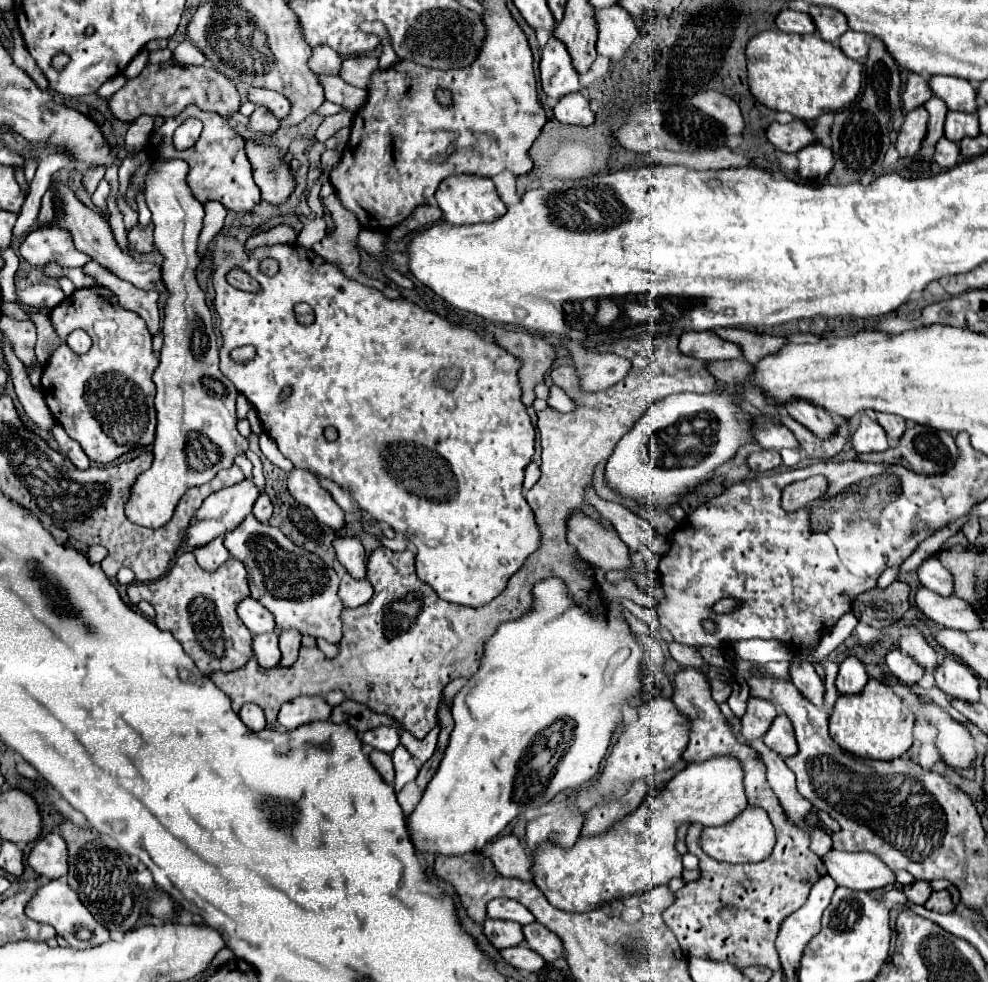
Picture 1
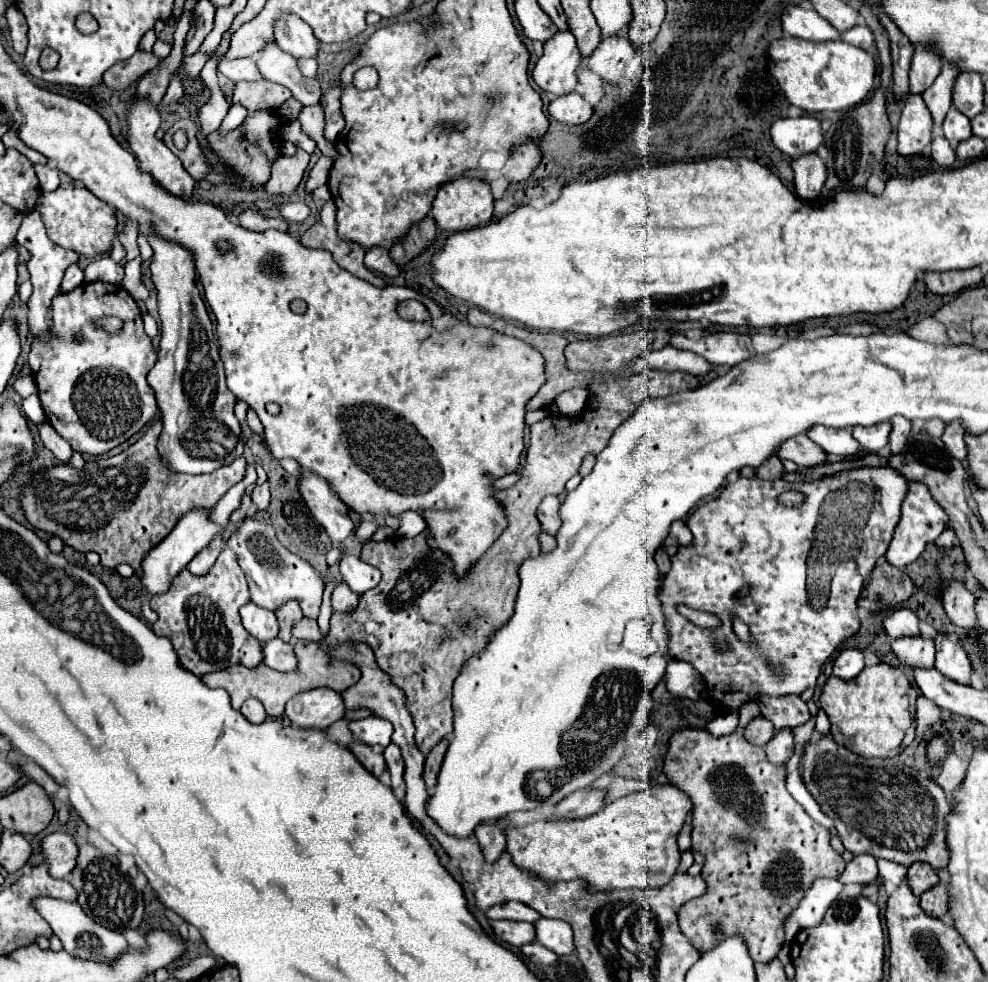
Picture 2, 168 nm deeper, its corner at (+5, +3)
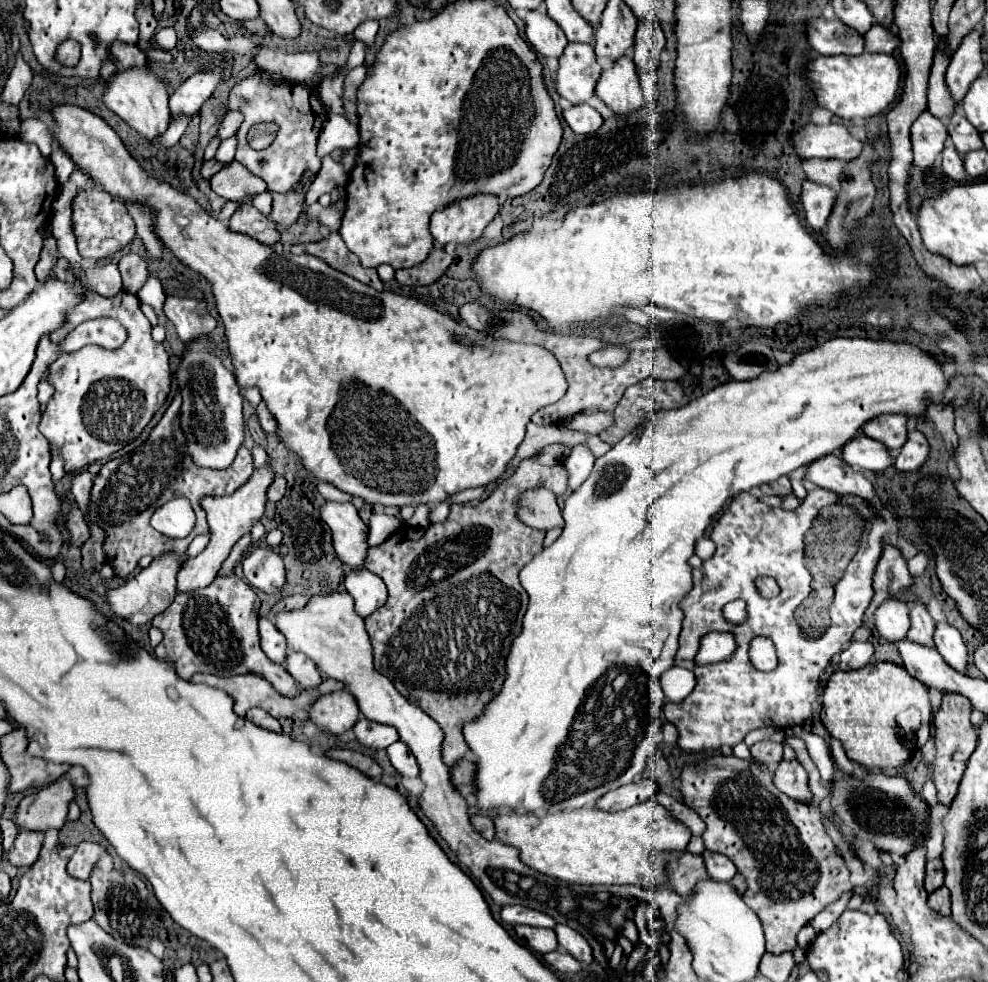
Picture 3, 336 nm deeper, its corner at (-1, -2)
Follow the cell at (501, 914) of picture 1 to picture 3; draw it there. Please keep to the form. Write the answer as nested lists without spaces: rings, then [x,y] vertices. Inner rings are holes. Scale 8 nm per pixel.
[[[505,906],[501,910],[501,918],[507,924],[527,924],[527,926],[541,926],[541,928],[553,928],[557,924],[551,916],[525,906]]]

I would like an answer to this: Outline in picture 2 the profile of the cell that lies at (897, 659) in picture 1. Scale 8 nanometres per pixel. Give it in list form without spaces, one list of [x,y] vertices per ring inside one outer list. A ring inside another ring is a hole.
[[[917,637],[917,639],[897,639],[891,641],[891,651],[899,659],[901,667],[907,669],[931,669],[935,661],[935,645],[927,637]]]

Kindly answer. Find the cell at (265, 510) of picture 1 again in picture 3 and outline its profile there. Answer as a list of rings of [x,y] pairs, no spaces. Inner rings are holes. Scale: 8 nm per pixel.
[[[275,476],[273,484],[269,486],[269,492],[267,492],[269,500],[271,500],[271,502],[279,502],[279,500],[285,496],[285,486],[287,486],[285,478],[283,478],[283,476]]]

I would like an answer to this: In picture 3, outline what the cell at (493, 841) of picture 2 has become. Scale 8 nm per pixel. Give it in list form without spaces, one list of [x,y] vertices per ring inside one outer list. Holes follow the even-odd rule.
[[[475,814],[475,816],[471,816],[469,820],[471,820],[473,828],[475,828],[483,838],[487,838],[487,840],[493,840],[493,838],[495,838],[495,826],[493,826],[493,820],[491,820],[491,818],[487,818],[487,816],[483,816],[483,814]]]

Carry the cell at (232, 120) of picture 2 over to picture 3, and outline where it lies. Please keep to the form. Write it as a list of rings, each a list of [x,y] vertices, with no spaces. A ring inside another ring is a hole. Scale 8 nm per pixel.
[[[235,136],[223,140],[221,146],[219,146],[219,150],[217,150],[217,154],[215,154],[215,160],[217,160],[219,164],[229,164],[229,162],[233,162],[235,148],[237,148],[237,140],[235,140]]]

